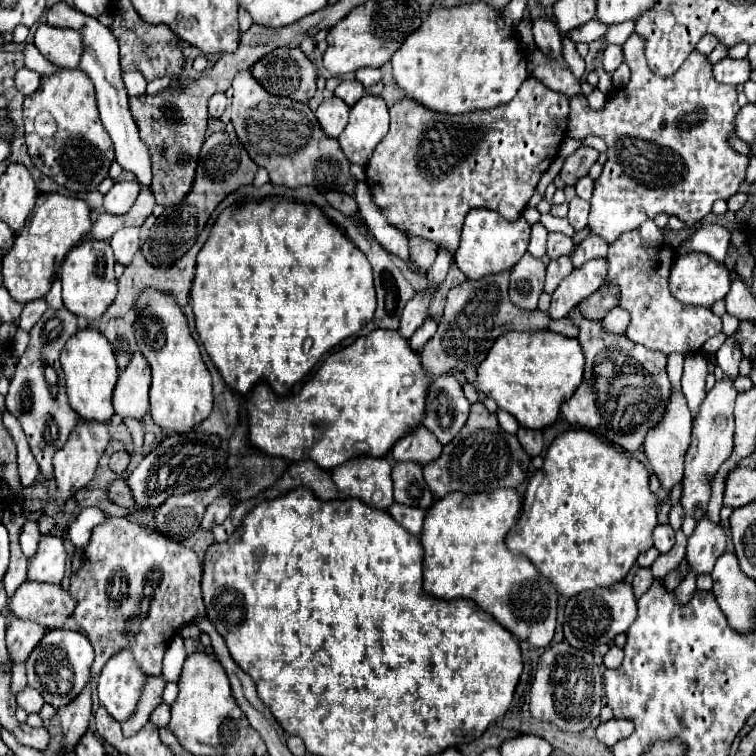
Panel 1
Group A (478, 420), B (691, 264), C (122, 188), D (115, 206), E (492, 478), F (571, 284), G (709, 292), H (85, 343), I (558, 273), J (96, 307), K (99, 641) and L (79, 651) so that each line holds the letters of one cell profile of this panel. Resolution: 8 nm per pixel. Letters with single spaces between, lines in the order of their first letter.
A E
B G
C D
F
H
I
J
K
L

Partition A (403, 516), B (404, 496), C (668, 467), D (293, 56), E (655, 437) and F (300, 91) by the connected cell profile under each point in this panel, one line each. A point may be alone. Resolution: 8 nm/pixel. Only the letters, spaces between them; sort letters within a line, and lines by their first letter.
A
B
C E
D F

